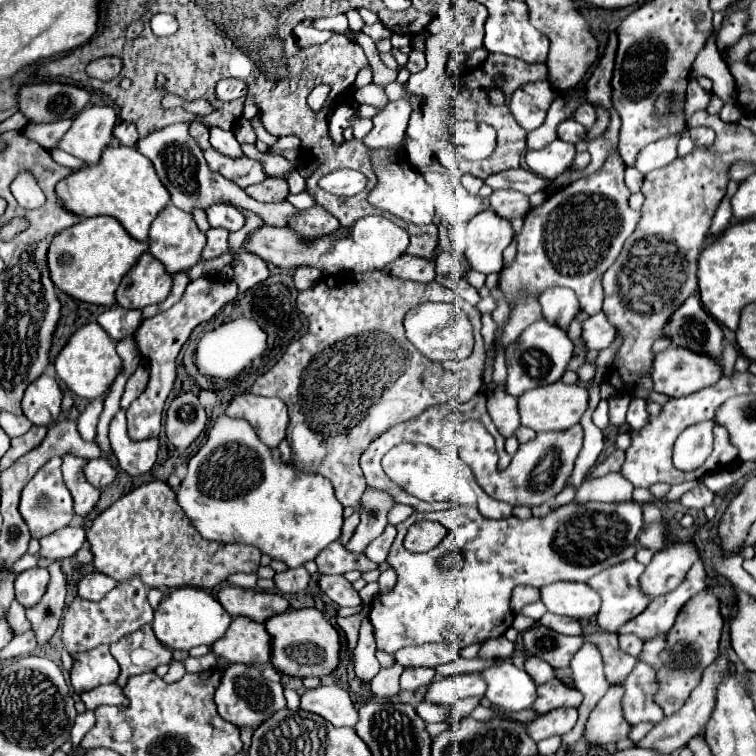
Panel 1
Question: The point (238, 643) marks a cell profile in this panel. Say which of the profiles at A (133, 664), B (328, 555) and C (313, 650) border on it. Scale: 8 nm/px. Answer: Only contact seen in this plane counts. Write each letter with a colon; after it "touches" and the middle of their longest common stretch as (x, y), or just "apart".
A: apart
B: apart
C: touches (271, 641)

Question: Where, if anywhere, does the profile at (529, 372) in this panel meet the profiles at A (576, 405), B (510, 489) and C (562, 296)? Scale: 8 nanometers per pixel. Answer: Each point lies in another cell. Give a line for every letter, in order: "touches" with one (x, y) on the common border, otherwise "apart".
A: touches (539, 387)
B: apart
C: touches (555, 324)

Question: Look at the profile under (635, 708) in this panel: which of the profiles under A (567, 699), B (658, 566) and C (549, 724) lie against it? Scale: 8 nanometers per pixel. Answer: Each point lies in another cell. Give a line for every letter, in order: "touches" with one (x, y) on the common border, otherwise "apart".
A: apart
B: apart
C: apart

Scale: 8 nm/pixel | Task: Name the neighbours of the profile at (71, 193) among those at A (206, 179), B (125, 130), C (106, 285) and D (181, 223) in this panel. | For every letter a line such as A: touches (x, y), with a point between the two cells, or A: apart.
A: touches (155, 172)
B: touches (127, 145)
C: touches (120, 223)
D: touches (152, 222)

